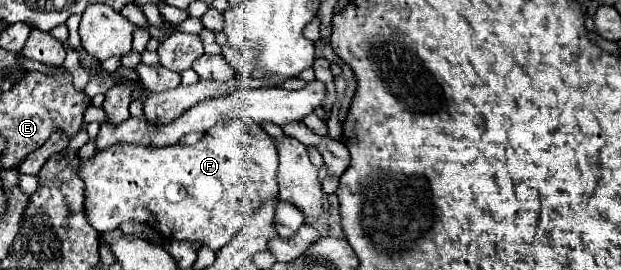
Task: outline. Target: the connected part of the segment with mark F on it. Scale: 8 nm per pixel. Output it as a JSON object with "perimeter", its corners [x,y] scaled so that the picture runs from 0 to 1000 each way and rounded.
{"perimeter":[[[369,441],[369,448],[353,448],[349,463],[343,463],[343,478],[337,478],[314,537],[272,537],[272,544],[230,544],[230,537],[208,537],[208,530],[195,530],[195,537],[179,537],[172,552],[153,559],[150,581],[134,589],[124,581],[124,633],[127,656],[137,678],[137,796],[147,826],[147,841],[159,863],[176,856],[176,848],[188,848],[198,819],[217,811],[227,826],[237,826],[240,841],[246,841],[250,856],[256,856],[266,885],[285,885],[285,893],[320,893],[327,907],[333,907],[337,922],[356,922],[359,907],[366,907],[380,863],[391,841],[385,826],[385,781],[414,781],[433,730],[446,737],[446,670],[443,670],[443,641],[446,641],[446,559],[443,537],[436,522],[436,507],[407,448],[382,448],[382,441]]]}

